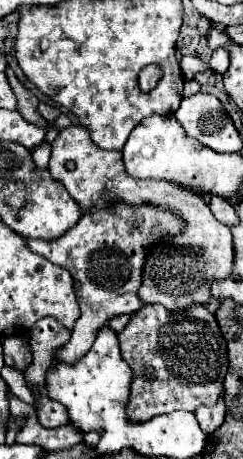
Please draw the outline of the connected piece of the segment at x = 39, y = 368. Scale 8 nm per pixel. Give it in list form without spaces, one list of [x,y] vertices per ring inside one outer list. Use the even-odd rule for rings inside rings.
[[[44,317],[39,319],[31,327],[31,351],[33,351],[33,363],[25,369],[25,381],[29,383],[29,389],[37,393],[45,385],[45,375],[49,371],[49,363],[53,359],[53,351],[61,345],[65,345],[71,337],[71,331],[67,327],[61,327],[57,319]]]

